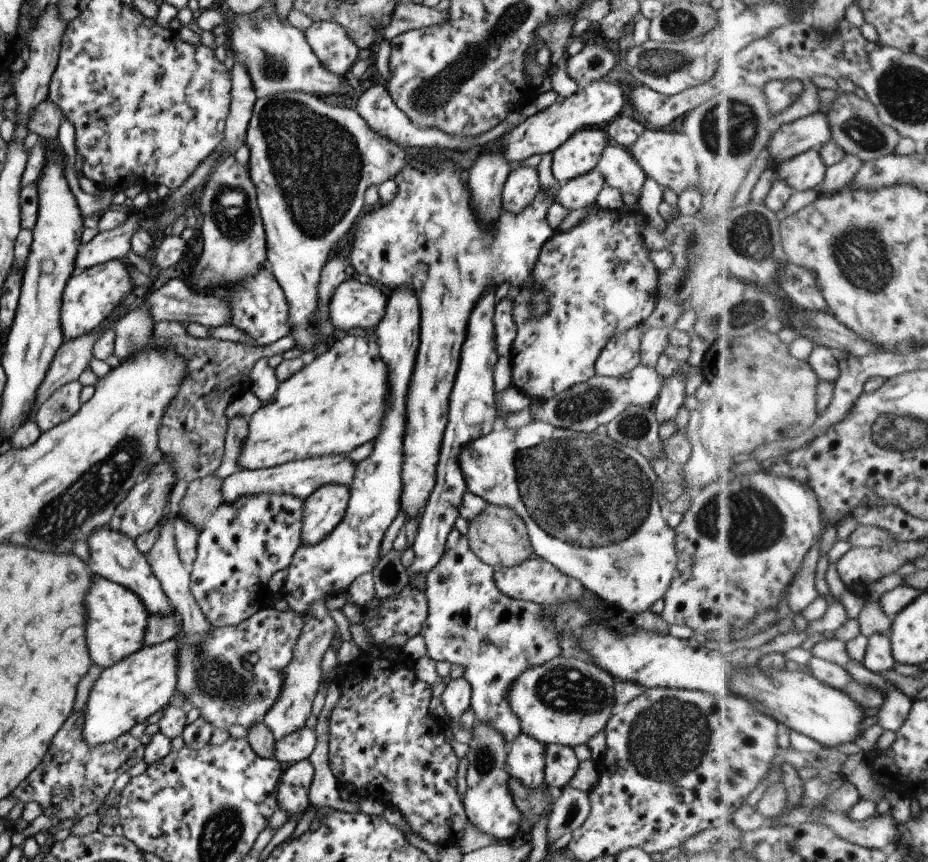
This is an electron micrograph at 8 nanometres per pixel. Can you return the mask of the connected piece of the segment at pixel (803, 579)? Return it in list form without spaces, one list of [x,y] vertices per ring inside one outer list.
[[[818,542],[806,556],[802,570],[797,574],[795,581],[791,585],[789,604],[791,610],[796,613],[801,613],[818,598],[820,592],[816,588],[816,572],[818,572],[818,564],[820,564],[820,547],[821,542]]]

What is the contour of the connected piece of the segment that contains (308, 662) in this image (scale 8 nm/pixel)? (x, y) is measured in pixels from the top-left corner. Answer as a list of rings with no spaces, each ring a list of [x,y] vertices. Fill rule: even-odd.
[[[324,600],[314,602],[314,606],[308,610],[310,618],[305,621],[304,628],[296,640],[294,646],[294,658],[290,660],[290,664],[284,668],[284,684],[280,690],[280,696],[276,698],[276,702],[272,704],[272,708],[266,712],[262,718],[264,724],[270,728],[270,732],[274,734],[275,740],[284,738],[286,734],[296,732],[306,726],[306,720],[312,712],[312,701],[320,688],[322,681],[321,662],[324,653],[334,640],[334,632],[337,626],[332,616],[328,614],[329,610],[324,606]]]

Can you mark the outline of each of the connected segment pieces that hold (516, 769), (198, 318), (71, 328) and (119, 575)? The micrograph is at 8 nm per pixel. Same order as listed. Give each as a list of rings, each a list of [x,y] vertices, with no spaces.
[[[520,732],[508,744],[508,752],[506,772],[510,777],[518,778],[526,790],[536,790],[545,784],[546,745]]]
[[[171,279],[167,281],[158,290],[152,292],[144,304],[148,304],[150,308],[150,316],[155,324],[158,322],[181,322],[187,325],[190,322],[199,322],[209,328],[216,328],[230,324],[230,306],[228,300],[221,293],[202,296],[194,290],[190,290],[190,286],[179,279]]]
[[[123,258],[108,260],[92,266],[81,273],[73,274],[66,283],[60,310],[60,324],[65,339],[76,339],[99,327],[103,321],[112,316],[119,303],[134,291],[132,277]]]
[[[107,525],[94,530],[88,536],[86,544],[88,544],[90,551],[87,564],[91,572],[94,575],[116,582],[116,584],[120,584],[134,592],[136,596],[140,596],[148,616],[152,614],[164,616],[164,614],[168,614],[170,610],[173,610],[170,600],[168,600],[166,593],[160,586],[160,582],[158,582],[158,578],[154,576],[154,572],[152,572],[152,568],[148,564],[147,556],[136,548],[135,540],[122,534],[122,532],[112,530]]]

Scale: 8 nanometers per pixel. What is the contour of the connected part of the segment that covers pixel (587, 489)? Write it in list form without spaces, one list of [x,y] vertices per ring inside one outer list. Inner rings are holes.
[[[532,421],[518,429],[504,428],[503,430],[492,431],[470,444],[466,444],[458,456],[460,460],[460,470],[466,480],[467,490],[472,494],[484,498],[487,503],[502,508],[512,508],[526,525],[528,536],[534,550],[534,555],[547,560],[566,576],[579,580],[590,592],[607,604],[618,606],[623,612],[632,614],[642,614],[652,608],[656,600],[663,598],[666,590],[670,588],[670,582],[675,575],[677,568],[677,550],[675,530],[666,522],[665,506],[662,501],[662,487],[659,476],[654,472],[650,461],[644,458],[640,451],[623,445],[622,443],[610,438],[608,434],[598,434],[591,432],[587,434],[574,434],[568,432],[566,438],[556,438],[564,436],[566,432],[558,432],[554,426],[547,422]]]

